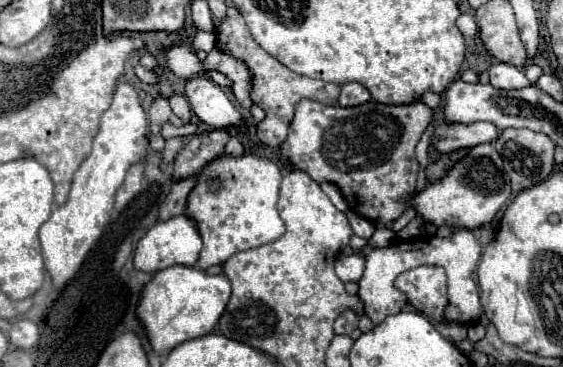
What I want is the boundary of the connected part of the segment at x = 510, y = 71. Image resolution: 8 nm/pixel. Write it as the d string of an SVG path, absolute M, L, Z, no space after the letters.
M493 64L489 66L489 78L491 78L491 86L493 88L501 88L501 90L513 90L513 88L525 88L529 86L529 80L525 78L525 74L511 64Z

